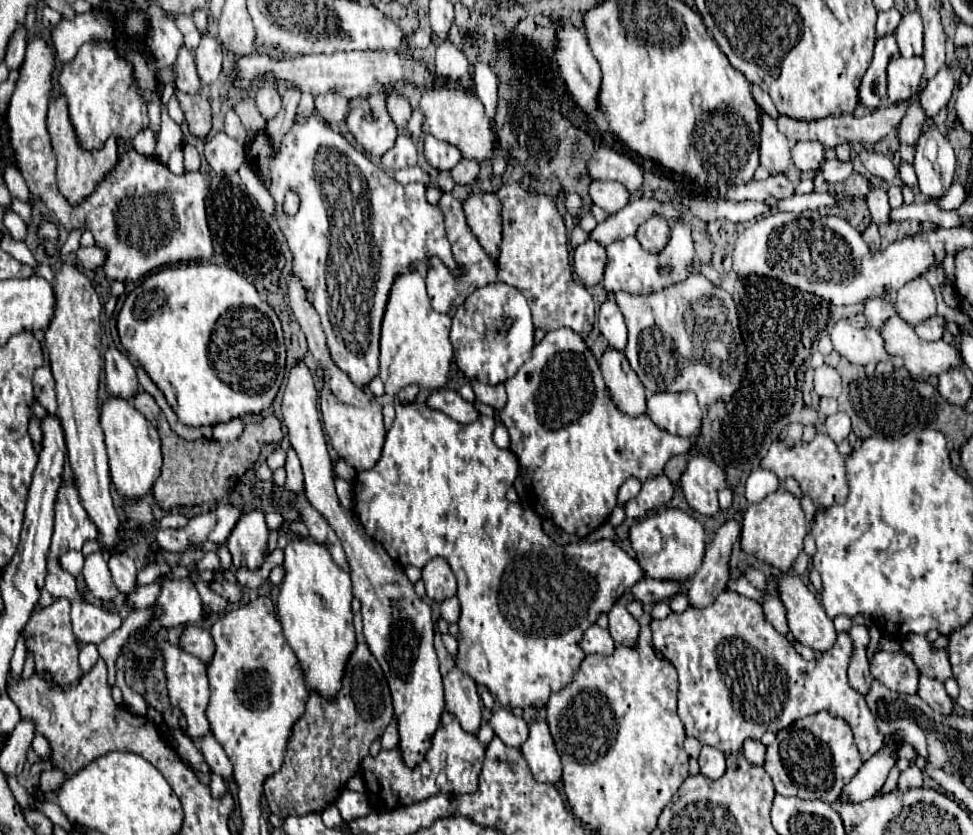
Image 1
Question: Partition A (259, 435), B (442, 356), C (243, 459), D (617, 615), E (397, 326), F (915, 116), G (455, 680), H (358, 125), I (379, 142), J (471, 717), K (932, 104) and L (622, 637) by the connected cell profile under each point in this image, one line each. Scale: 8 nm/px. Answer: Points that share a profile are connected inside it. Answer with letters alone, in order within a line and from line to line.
A C
B E
D L
F
G J
H I
K

